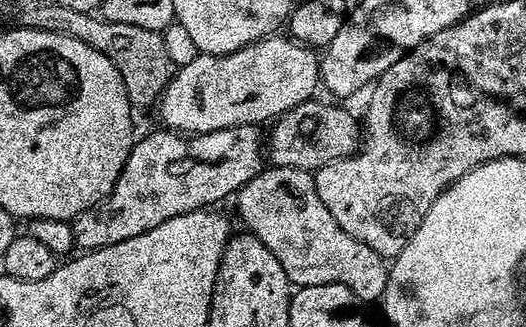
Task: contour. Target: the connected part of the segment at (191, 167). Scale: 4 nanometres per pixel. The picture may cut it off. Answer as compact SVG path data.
M236 126L235 128L223 128L215 132L186 137L186 135L176 130L157 128L154 134L149 134L146 138L138 137L127 156L127 164L123 164L123 172L119 172L119 180L115 180L115 188L111 188L111 192L101 201L100 206L96 207L96 209L85 210L79 217L72 219L73 241L76 249L81 252L88 252L90 250L98 250L104 246L110 246L111 244L119 244L123 240L131 240L131 236L143 236L143 232L151 232L151 228L159 228L159 224L163 224L163 220L171 220L183 212L216 207L218 205L216 202L223 201L228 194L229 197L236 195L237 189L240 186L250 182L263 169L263 163L261 163L261 158L263 162L263 134L261 136L259 131L260 129L257 126Z

